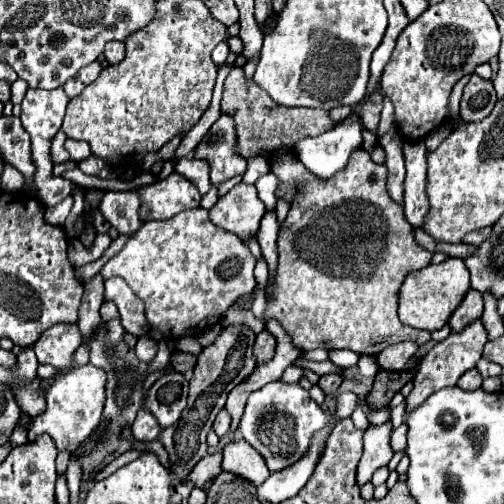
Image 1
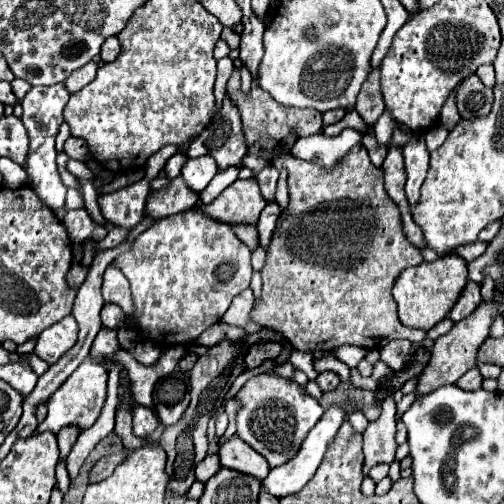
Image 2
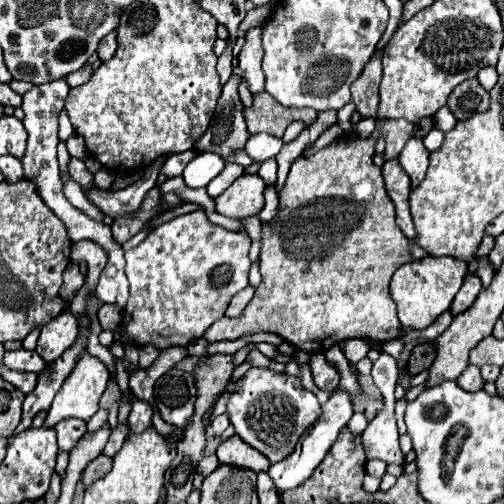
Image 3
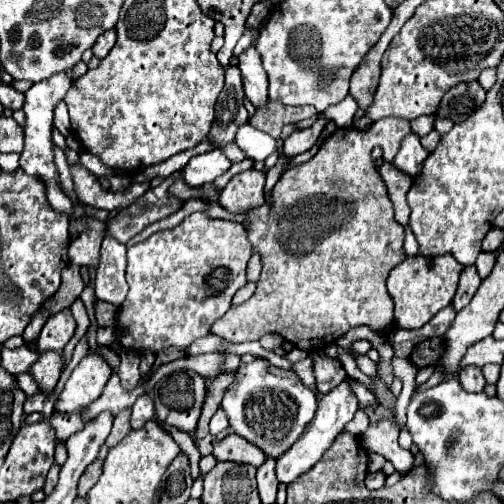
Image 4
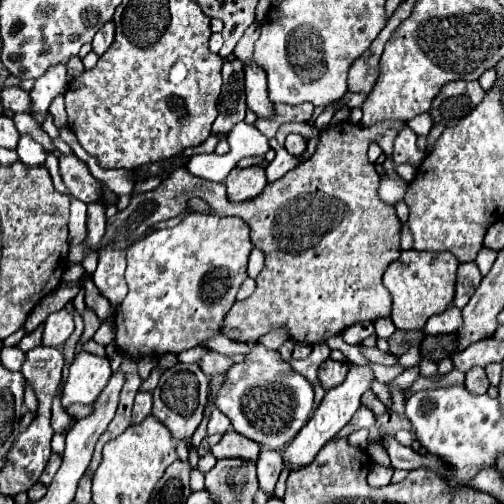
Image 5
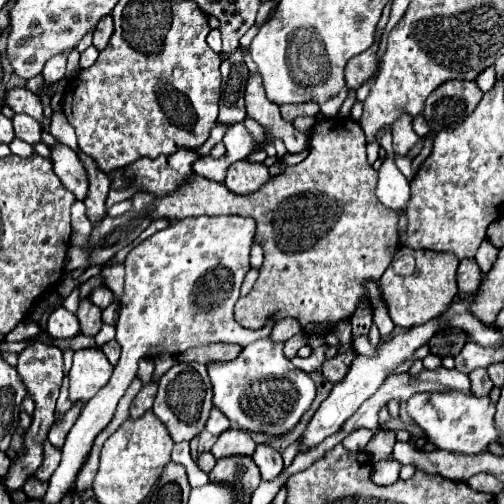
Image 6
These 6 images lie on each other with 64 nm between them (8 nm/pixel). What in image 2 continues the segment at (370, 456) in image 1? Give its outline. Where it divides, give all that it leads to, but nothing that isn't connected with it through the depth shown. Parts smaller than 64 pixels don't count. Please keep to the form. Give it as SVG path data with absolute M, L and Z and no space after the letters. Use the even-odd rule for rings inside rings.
M386 392L380 404L380 418L370 422L364 432L364 474L368 474L374 464L390 464L396 458L396 402L392 394L394 392Z

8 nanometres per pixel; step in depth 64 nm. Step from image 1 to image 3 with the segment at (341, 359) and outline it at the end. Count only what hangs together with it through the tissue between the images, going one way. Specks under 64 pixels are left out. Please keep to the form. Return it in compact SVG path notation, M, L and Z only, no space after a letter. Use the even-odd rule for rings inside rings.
M352 338L352 340L348 340L346 342L346 346L344 346L344 354L346 354L346 358L352 362L352 364L356 364L358 360L362 360L366 354L368 354L368 350L370 350L370 344L366 342L366 340L362 340L362 338Z

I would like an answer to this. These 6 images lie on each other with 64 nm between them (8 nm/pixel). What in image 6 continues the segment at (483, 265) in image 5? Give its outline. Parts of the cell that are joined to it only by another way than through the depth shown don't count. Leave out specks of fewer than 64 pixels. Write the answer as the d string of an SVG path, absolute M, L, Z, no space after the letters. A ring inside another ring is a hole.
M484 240L484 242L480 244L478 252L476 252L476 262L478 262L478 266L482 268L484 274L492 268L492 264L496 262L496 256L498 256L496 246L494 246L490 240Z

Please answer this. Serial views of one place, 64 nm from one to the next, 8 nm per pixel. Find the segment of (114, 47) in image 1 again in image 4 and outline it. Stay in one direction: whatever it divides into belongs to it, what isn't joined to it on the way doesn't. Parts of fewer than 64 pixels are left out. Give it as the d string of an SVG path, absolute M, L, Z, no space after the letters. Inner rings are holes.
M110 28L110 30L102 32L102 34L98 36L98 40L94 42L94 46L92 46L94 56L102 60L102 58L104 58L104 56L106 56L106 54L112 50L114 42L116 42L116 30L114 30L114 28Z

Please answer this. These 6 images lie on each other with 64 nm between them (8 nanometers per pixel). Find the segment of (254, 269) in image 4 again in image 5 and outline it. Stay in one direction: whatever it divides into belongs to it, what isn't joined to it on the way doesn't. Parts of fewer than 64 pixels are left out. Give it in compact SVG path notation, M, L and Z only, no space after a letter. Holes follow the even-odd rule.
M254 248L254 250L252 250L252 254L250 254L248 276L256 278L256 276L258 276L258 272L262 270L262 266L264 266L264 252L262 252L262 250L258 250L258 248Z

